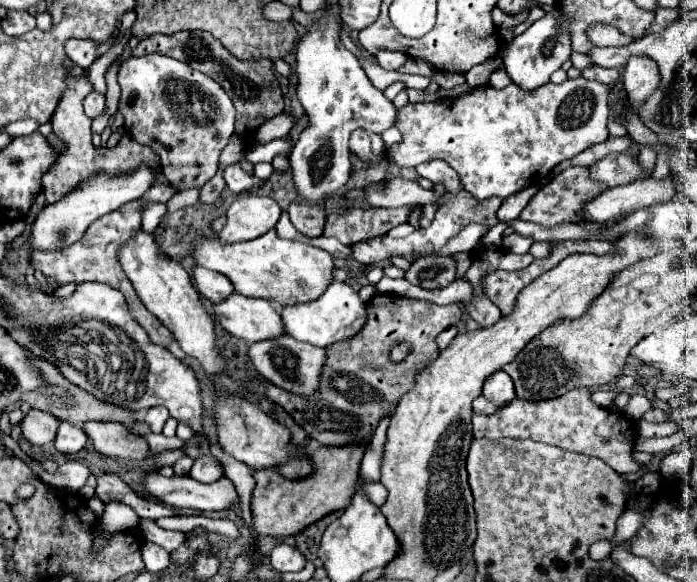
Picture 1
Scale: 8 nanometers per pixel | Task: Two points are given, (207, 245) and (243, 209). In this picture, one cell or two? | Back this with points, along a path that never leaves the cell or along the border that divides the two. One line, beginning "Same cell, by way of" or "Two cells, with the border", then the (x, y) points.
Two cells, with the border (219, 233), (220, 238), (225, 243), (236, 243), (256, 239), (258, 236), (268, 233), (268, 230), (275, 228)

